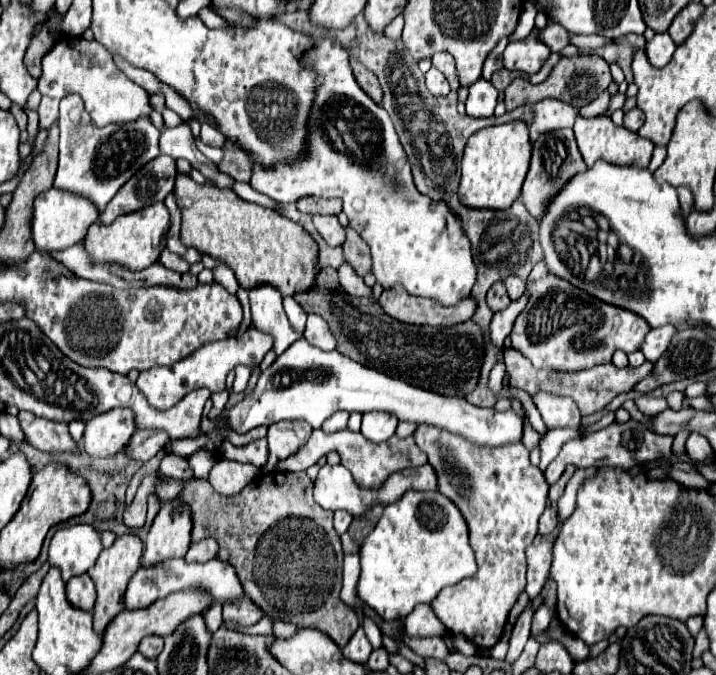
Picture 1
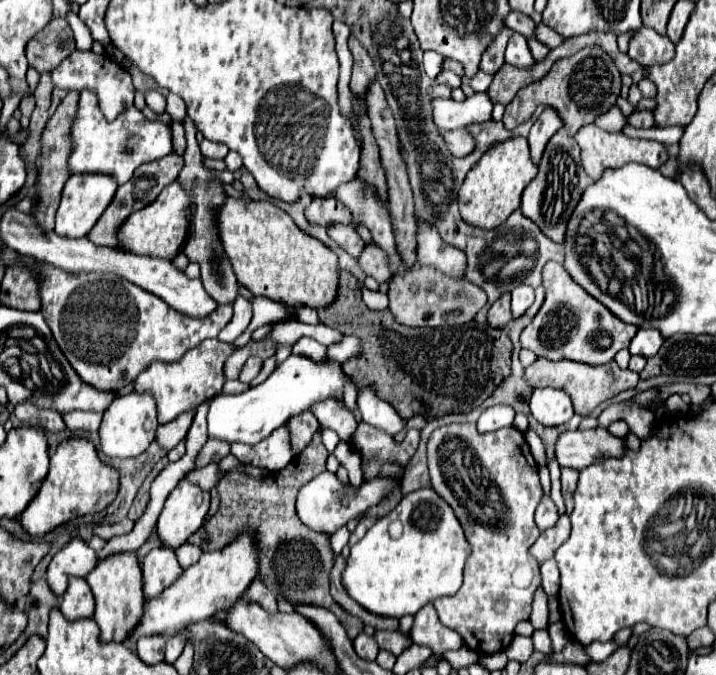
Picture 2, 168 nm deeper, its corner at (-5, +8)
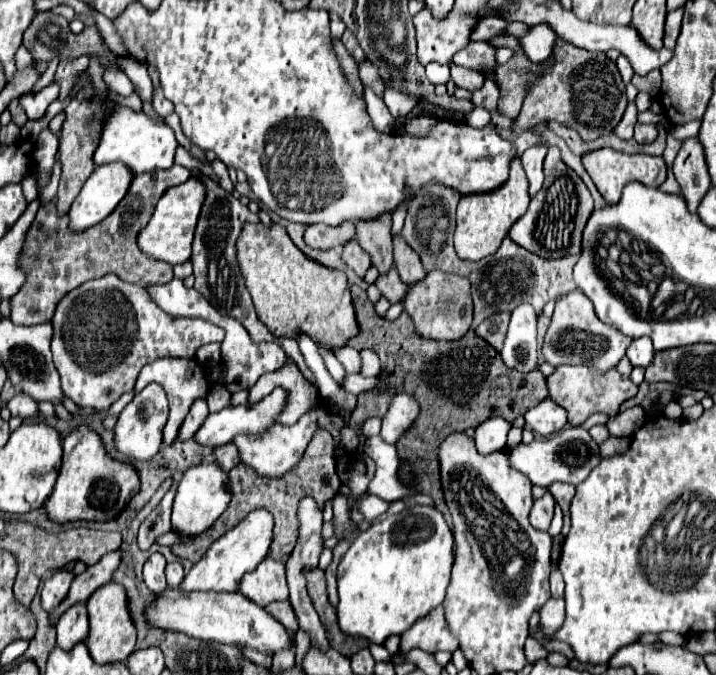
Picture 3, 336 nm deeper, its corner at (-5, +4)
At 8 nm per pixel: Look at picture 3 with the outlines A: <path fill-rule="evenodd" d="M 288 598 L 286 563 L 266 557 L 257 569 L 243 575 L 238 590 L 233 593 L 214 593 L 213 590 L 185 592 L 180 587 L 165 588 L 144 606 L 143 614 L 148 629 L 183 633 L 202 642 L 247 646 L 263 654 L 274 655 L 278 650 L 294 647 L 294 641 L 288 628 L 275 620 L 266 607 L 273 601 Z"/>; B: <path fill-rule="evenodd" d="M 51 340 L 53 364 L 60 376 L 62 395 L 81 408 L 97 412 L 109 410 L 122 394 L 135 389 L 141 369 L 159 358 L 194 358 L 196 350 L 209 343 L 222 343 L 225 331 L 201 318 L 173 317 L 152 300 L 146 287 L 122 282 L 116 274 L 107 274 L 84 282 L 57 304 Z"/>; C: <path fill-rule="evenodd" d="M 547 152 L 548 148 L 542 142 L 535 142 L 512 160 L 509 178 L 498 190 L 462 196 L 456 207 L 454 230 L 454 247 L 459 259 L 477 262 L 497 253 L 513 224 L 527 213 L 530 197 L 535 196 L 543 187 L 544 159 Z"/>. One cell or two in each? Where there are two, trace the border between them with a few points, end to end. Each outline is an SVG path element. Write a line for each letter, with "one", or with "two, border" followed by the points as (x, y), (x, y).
A: two, border (235, 591), (238, 591), (254, 603), (265, 607)
B: one
C: two, border (519, 156), (521, 168), (528, 181), (527, 192), (530, 196)

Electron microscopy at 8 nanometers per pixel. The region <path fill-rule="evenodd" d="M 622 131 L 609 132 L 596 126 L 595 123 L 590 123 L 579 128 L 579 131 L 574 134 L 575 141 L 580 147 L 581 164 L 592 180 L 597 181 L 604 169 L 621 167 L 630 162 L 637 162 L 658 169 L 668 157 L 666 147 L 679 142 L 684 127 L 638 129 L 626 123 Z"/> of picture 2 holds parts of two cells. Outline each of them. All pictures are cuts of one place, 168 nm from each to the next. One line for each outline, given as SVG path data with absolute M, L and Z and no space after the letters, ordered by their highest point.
M595 123L585 124L579 128L574 138L580 147L581 164L594 181L597 181L601 177L602 170L607 168L617 168L630 162L637 162L658 169L668 157L664 144L655 140L630 137L624 132L609 132L596 126Z
M626 123L622 131L627 136L655 140L660 144L664 144L665 147L668 147L669 145L677 144L677 142L679 142L681 135L683 135L684 127L672 126L663 128L652 127L649 129L638 129Z

